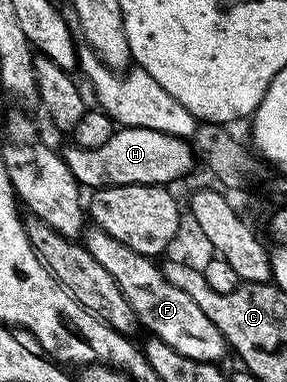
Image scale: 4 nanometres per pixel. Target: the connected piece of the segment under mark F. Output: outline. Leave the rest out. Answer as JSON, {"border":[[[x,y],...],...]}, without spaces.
{"border":[[[96,228],[86,229],[83,245],[87,252],[91,252],[91,256],[95,256],[95,260],[99,260],[99,264],[103,264],[103,268],[107,268],[107,272],[111,272],[123,296],[127,296],[138,323],[144,329],[146,326],[152,337],[162,338],[167,345],[175,348],[175,352],[179,352],[179,356],[214,364],[222,361],[220,358],[227,354],[223,332],[219,332],[219,328],[207,320],[203,308],[199,308],[199,304],[195,304],[195,300],[191,300],[183,288],[175,288],[175,284],[165,278],[164,269],[160,265],[156,266],[152,257],[127,248],[127,244],[119,244],[119,240]]]}

